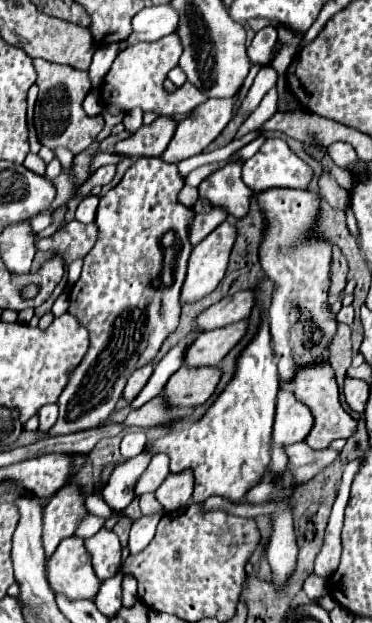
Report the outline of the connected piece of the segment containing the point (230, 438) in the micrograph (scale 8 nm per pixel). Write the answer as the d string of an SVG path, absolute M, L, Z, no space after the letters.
M265 319L257 337L247 345L247 349L237 359L237 373L231 379L231 383L225 387L225 391L217 397L217 401L207 409L205 417L191 427L183 431L167 433L165 437L157 441L147 441L145 451L151 455L165 453L169 455L169 469L171 473L181 473L185 469L193 471L195 477L195 489L193 499L205 501L213 495L229 499L231 503L241 503L251 487L263 481L263 475L269 469L271 461L271 429L275 419L275 399L279 391L279 377L277 377L277 365L271 349L271 337L269 337L269 321Z

